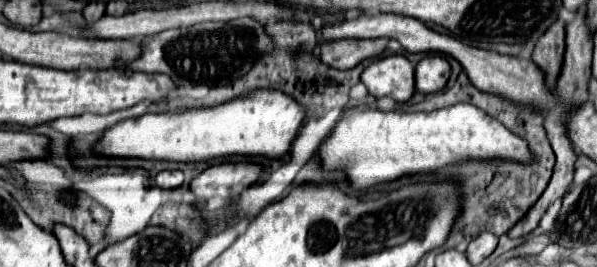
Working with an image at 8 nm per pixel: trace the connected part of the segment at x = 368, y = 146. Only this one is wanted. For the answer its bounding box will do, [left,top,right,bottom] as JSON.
[317,104,533,190]

